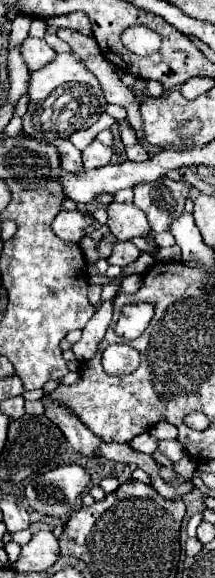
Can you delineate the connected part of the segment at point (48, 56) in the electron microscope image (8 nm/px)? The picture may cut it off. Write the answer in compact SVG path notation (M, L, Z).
M28 37L22 43L22 57L24 57L24 61L26 61L26 65L28 65L30 73L32 73L32 71L38 71L44 65L48 65L56 57L56 53L54 53L52 47L46 45L44 39Z

